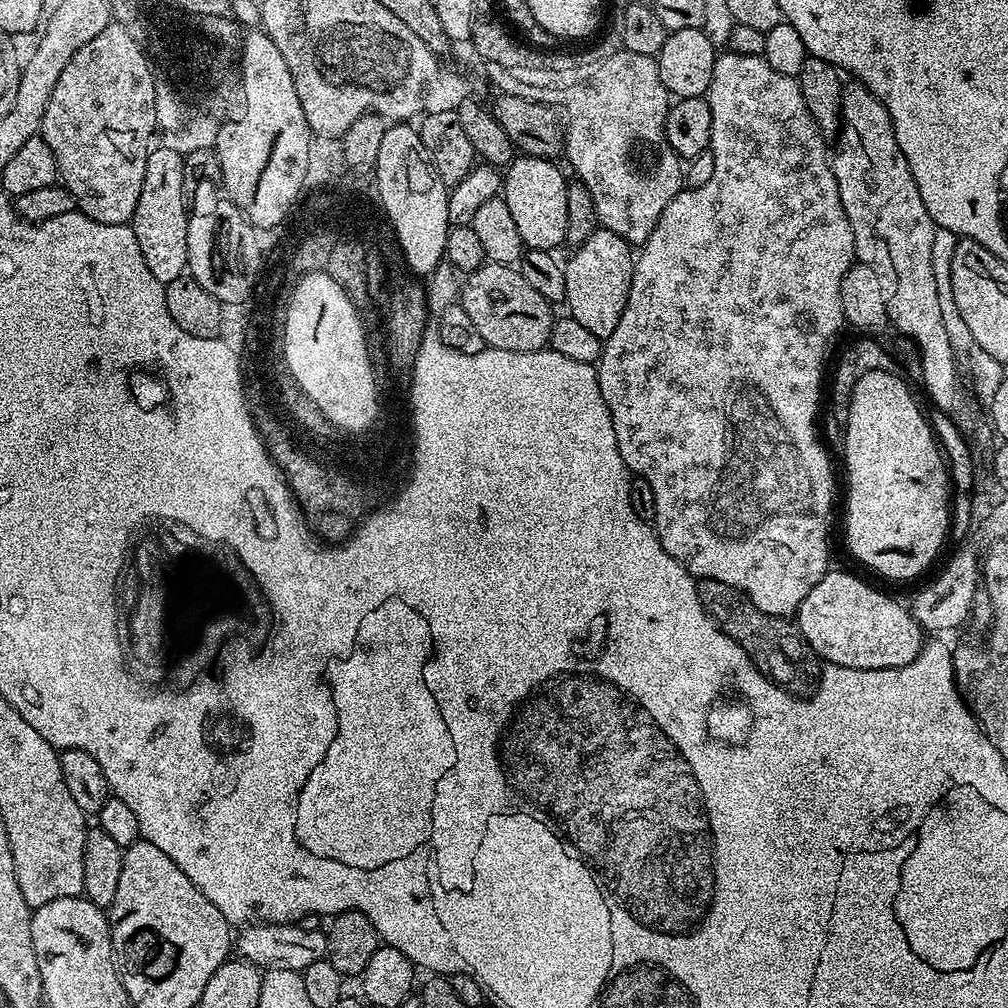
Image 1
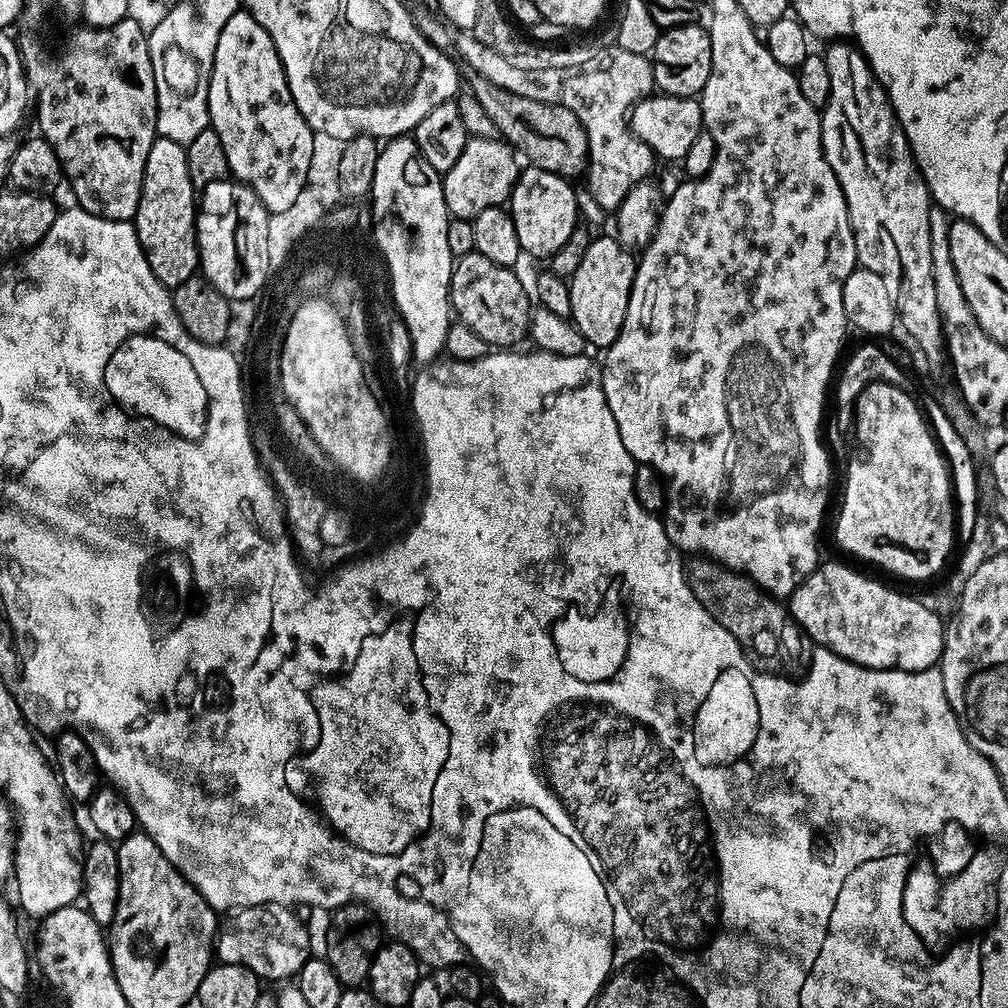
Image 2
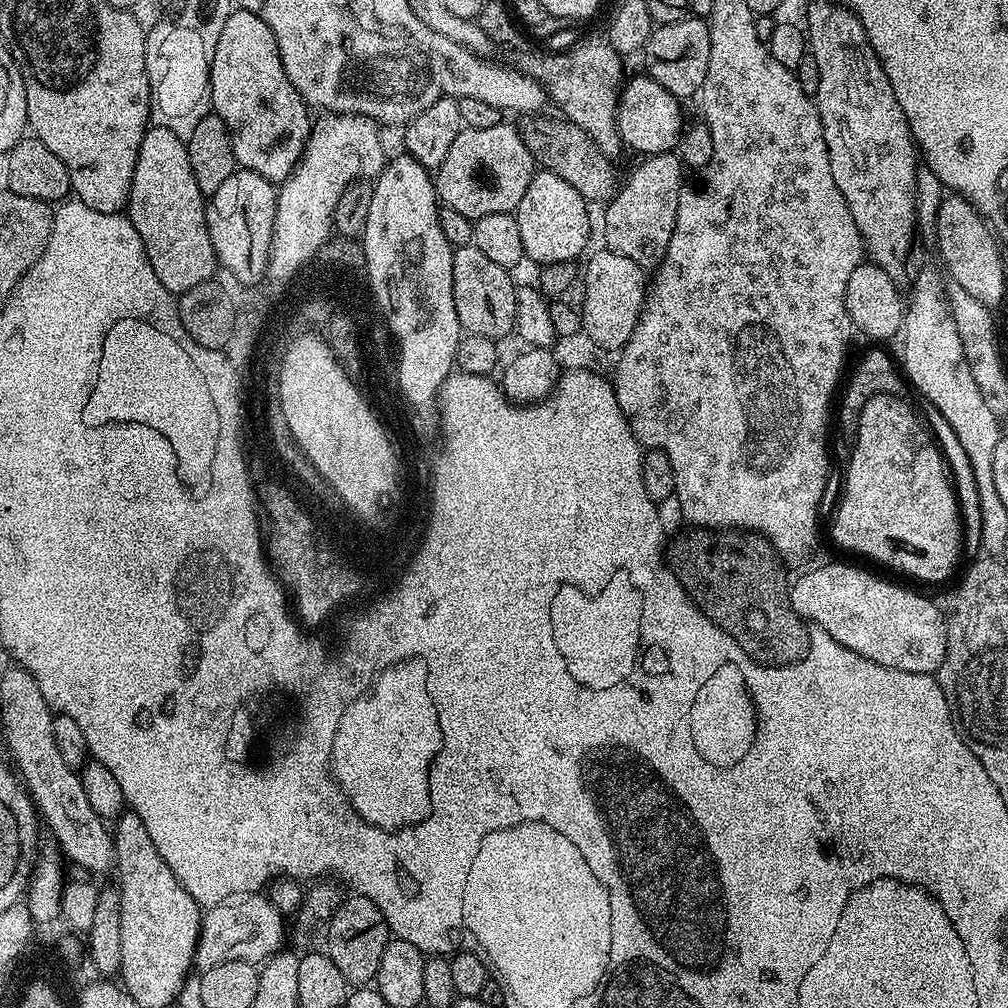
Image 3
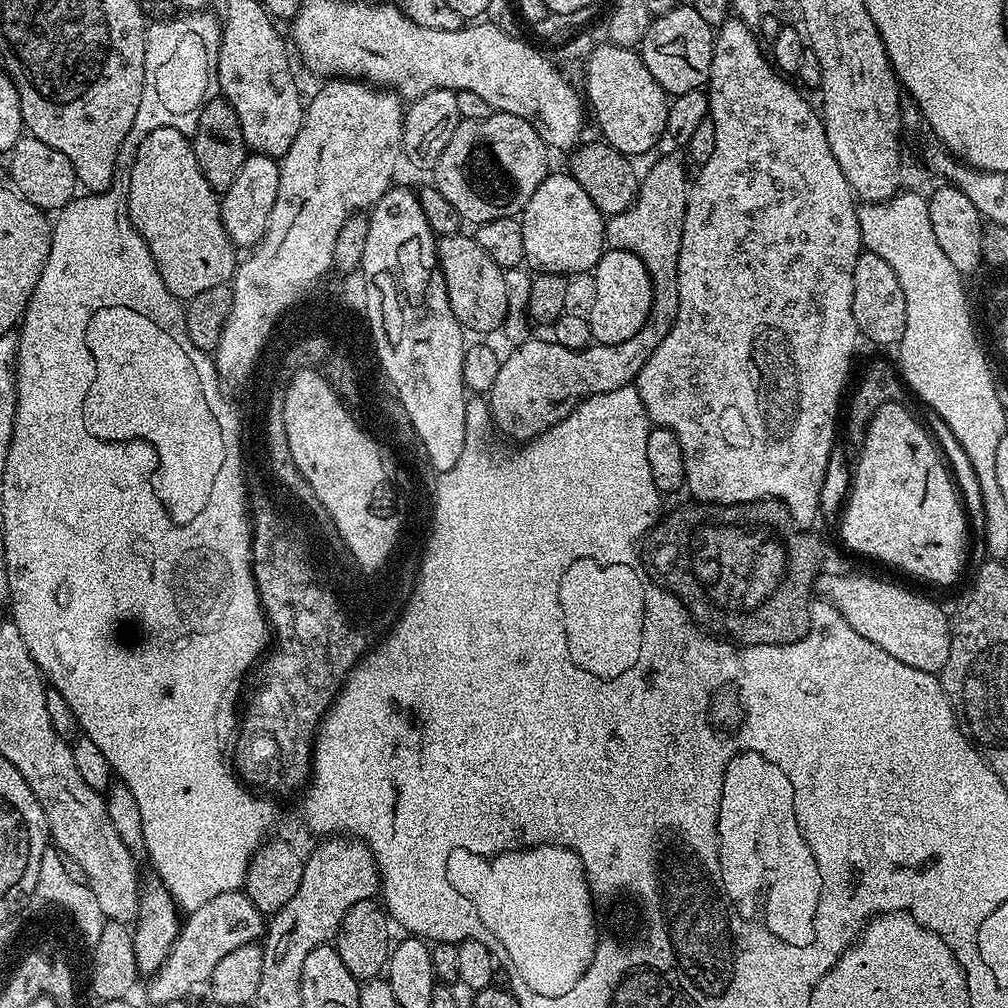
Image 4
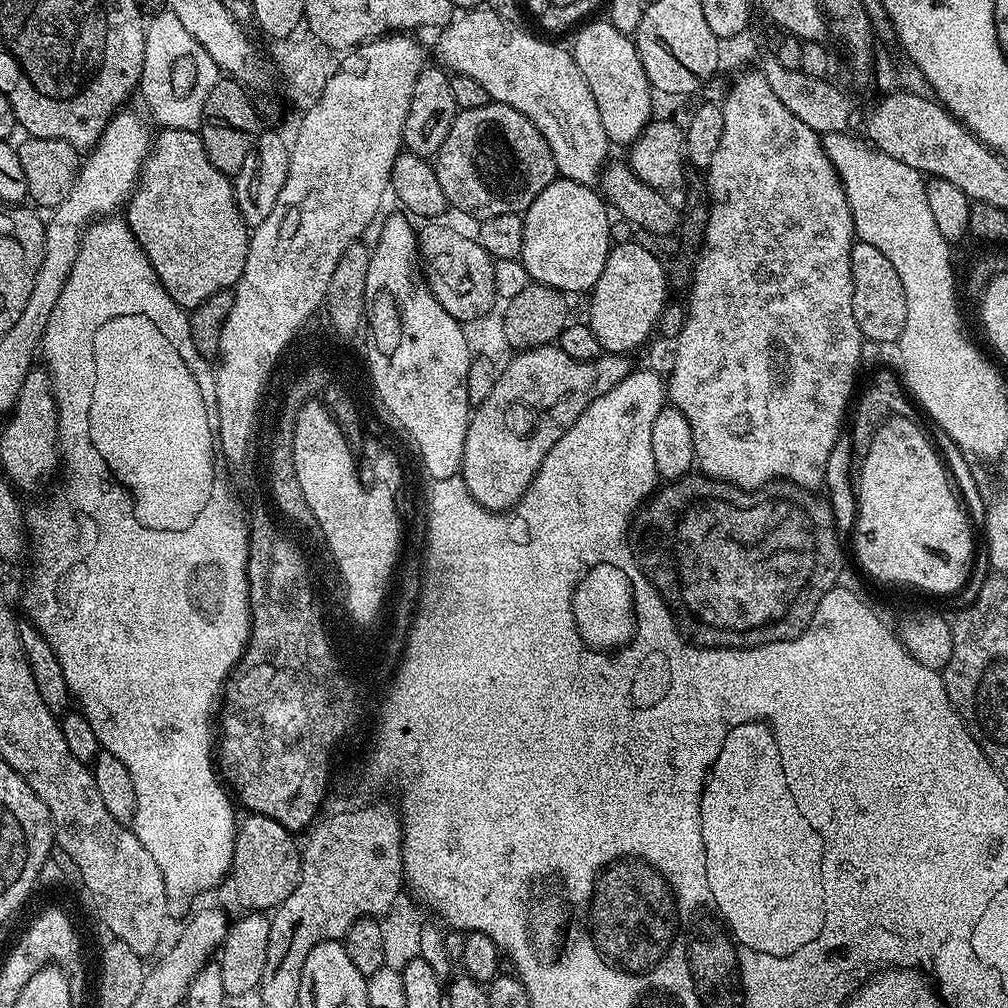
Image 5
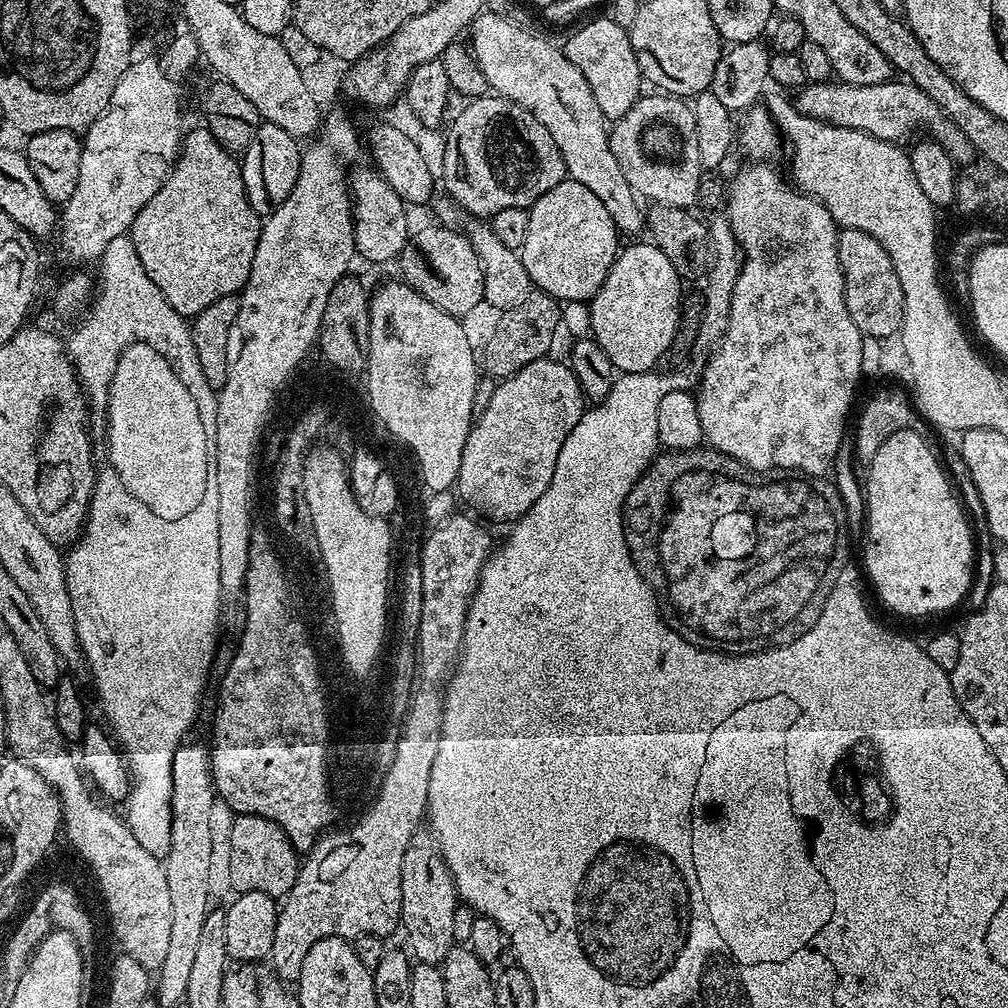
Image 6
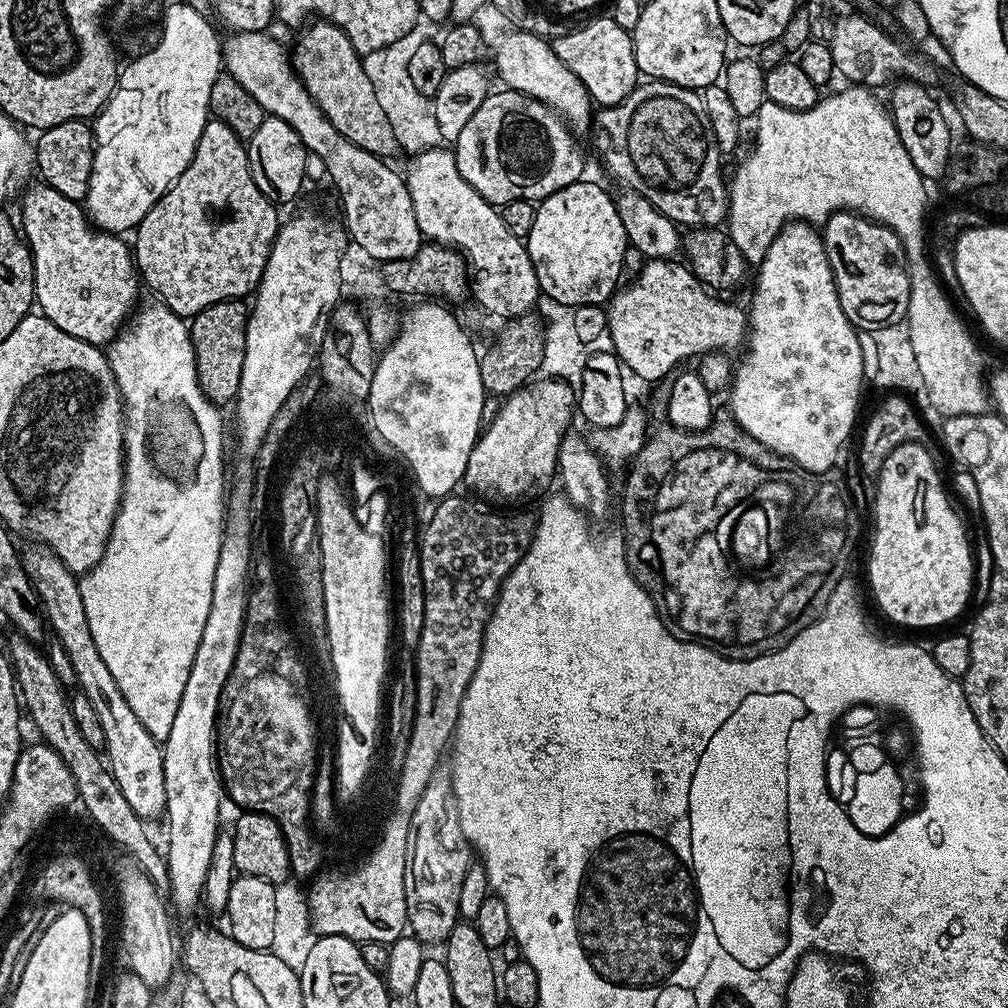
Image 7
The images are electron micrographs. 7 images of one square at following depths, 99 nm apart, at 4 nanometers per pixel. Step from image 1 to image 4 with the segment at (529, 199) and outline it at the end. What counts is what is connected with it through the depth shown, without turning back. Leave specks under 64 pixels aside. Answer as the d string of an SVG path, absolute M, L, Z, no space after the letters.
M553 171L549 174L542 182L542 186L538 186L538 190L534 190L534 195L530 198L530 202L526 202L518 219L522 226L524 264L537 273L553 272L567 278L574 277L575 272L591 273L606 250L606 216L591 201L586 190L567 171Z

